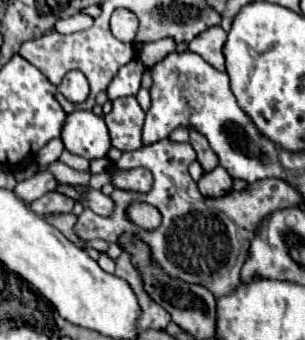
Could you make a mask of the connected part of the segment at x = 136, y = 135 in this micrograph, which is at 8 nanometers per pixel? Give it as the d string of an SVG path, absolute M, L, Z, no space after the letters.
M135 96L118 98L112 102L112 112L108 112L108 130L114 148L122 152L138 150L142 146L142 124L144 112Z

